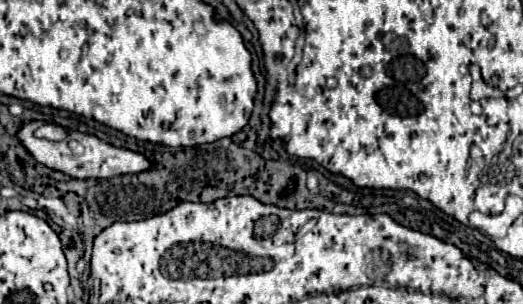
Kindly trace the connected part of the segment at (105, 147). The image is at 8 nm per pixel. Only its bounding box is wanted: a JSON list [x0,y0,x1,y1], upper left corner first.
[18,122,152,178]

